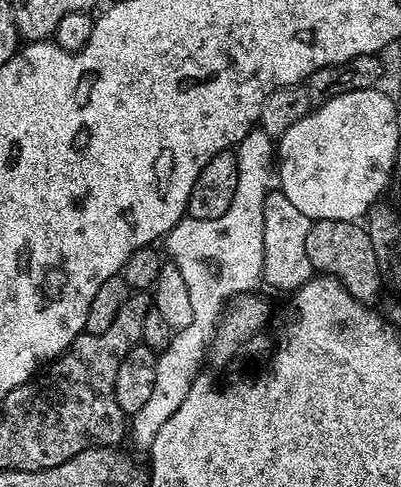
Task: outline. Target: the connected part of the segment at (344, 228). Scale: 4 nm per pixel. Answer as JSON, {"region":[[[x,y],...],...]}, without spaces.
{"region":[[[311,221],[308,240],[304,240],[304,248],[308,252],[311,267],[319,275],[336,279],[352,295],[374,294],[378,290],[378,285],[383,285],[384,278],[378,269],[372,240],[369,239],[367,231],[357,221]]]}

